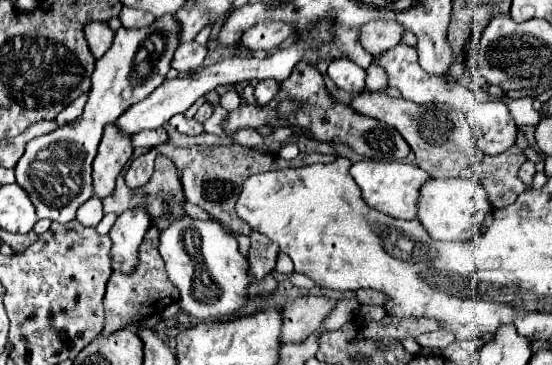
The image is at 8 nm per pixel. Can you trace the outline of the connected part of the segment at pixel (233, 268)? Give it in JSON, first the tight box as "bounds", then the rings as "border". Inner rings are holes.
{"bounds":[158,215,248,319],"border":[[[190,215],[176,219],[160,231],[158,247],[170,281],[180,289],[180,309],[196,319],[230,315],[246,303],[248,261],[238,251],[238,241],[218,221],[198,221]]]}

